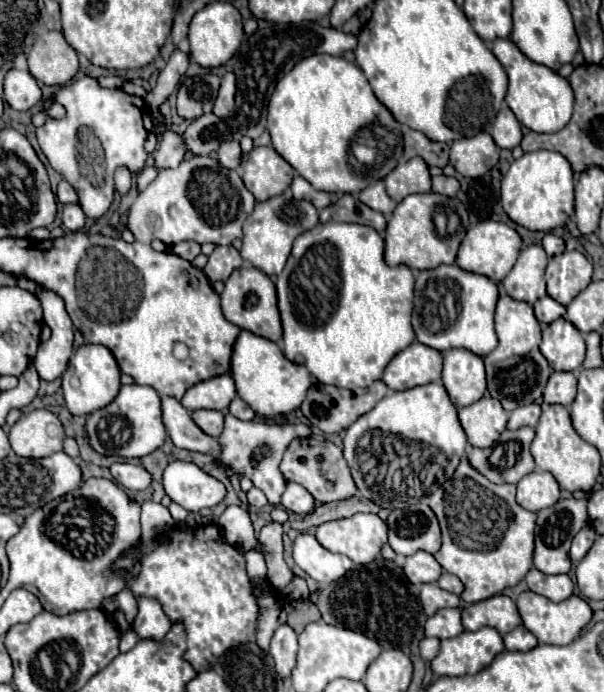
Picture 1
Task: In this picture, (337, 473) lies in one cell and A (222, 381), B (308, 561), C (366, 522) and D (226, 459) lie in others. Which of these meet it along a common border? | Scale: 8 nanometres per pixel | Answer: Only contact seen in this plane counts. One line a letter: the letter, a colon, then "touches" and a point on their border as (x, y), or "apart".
A: apart
B: apart
C: apart
D: touches (283, 455)

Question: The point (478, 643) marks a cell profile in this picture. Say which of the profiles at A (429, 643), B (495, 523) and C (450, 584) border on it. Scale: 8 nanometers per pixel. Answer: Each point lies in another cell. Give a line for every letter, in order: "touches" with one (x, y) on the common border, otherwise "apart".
A: touches (437, 653)
B: apart
C: apart

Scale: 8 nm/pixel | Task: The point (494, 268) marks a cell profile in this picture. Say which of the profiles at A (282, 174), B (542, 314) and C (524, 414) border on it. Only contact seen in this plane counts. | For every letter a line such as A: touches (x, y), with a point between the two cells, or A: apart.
A: apart
B: apart
C: apart

